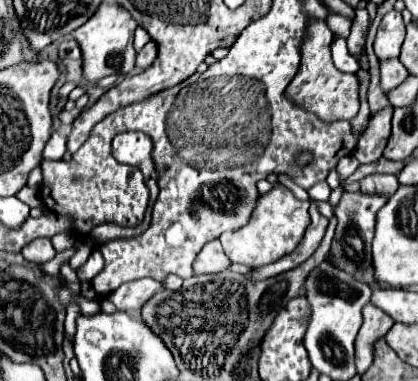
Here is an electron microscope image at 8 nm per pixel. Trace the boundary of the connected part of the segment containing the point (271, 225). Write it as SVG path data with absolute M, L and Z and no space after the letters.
M277 183L277 185L273 185L273 189L269 193L259 195L249 223L237 231L223 233L221 243L223 243L223 249L225 249L227 257L231 259L231 263L243 263L243 265L257 269L257 267L275 263L277 259L295 251L295 247L303 239L307 223L309 223L309 203L299 201L291 193L291 189Z

